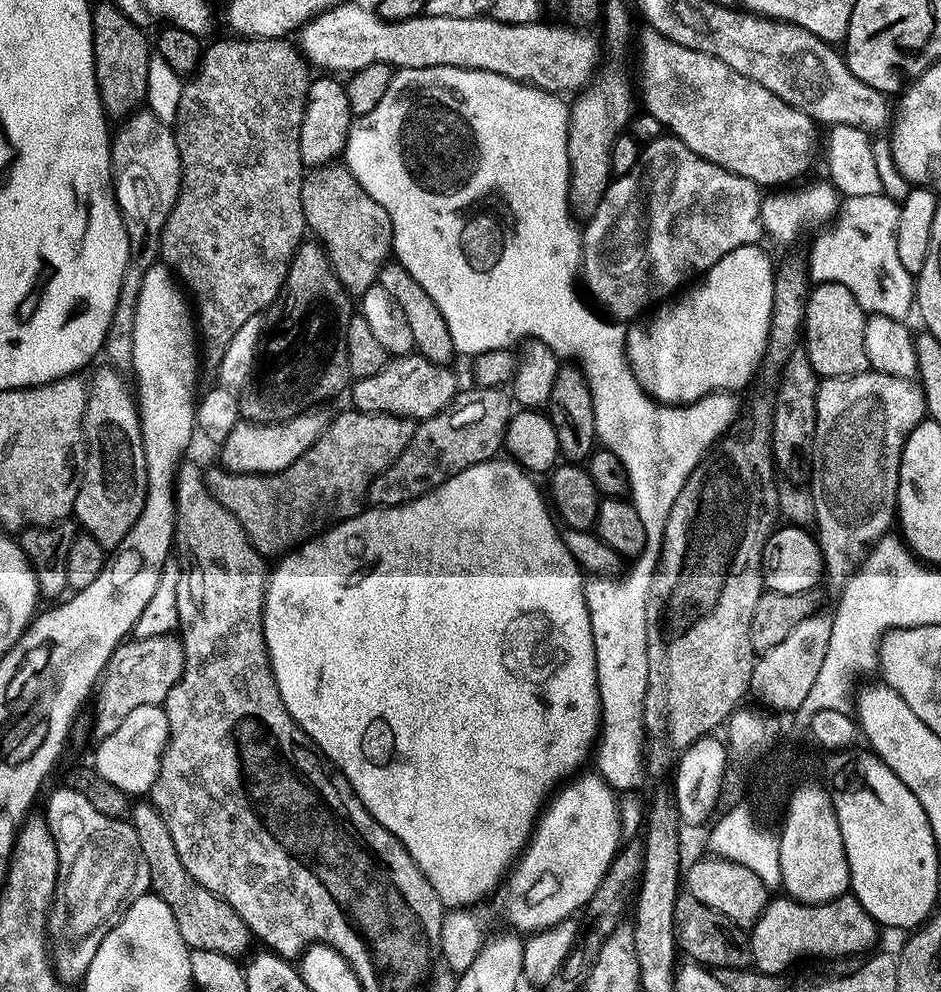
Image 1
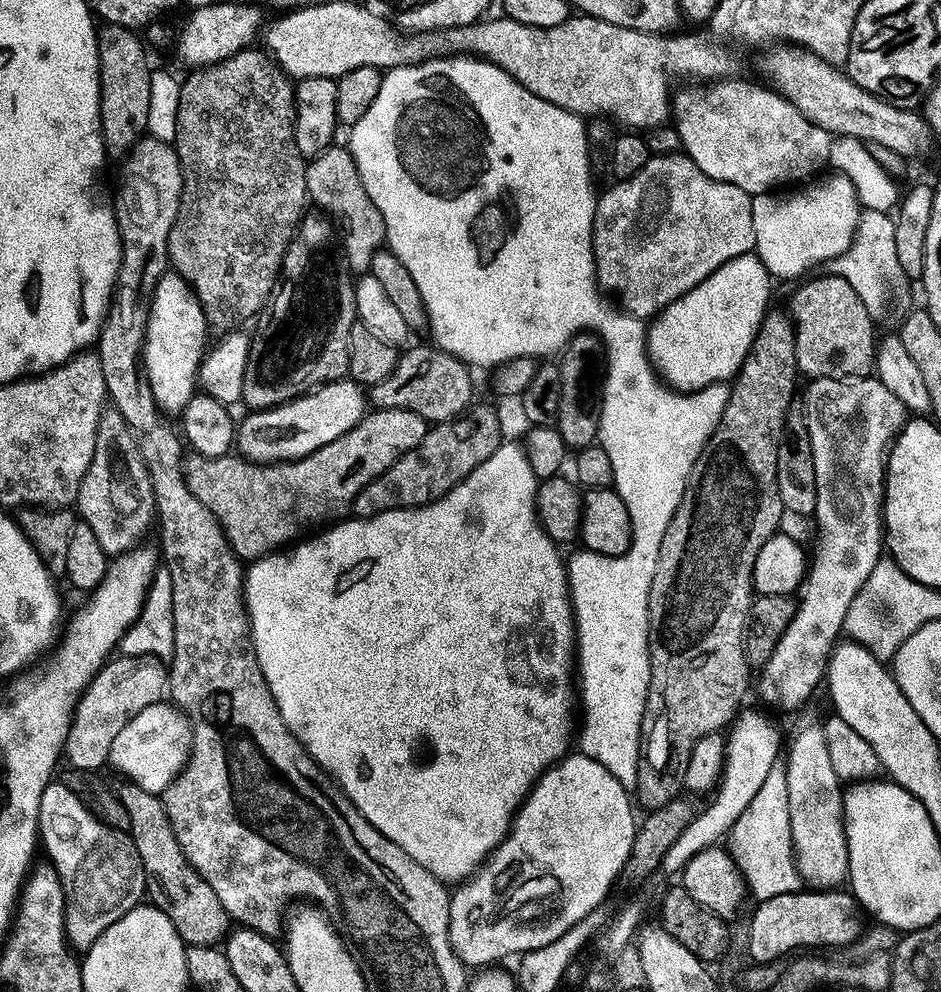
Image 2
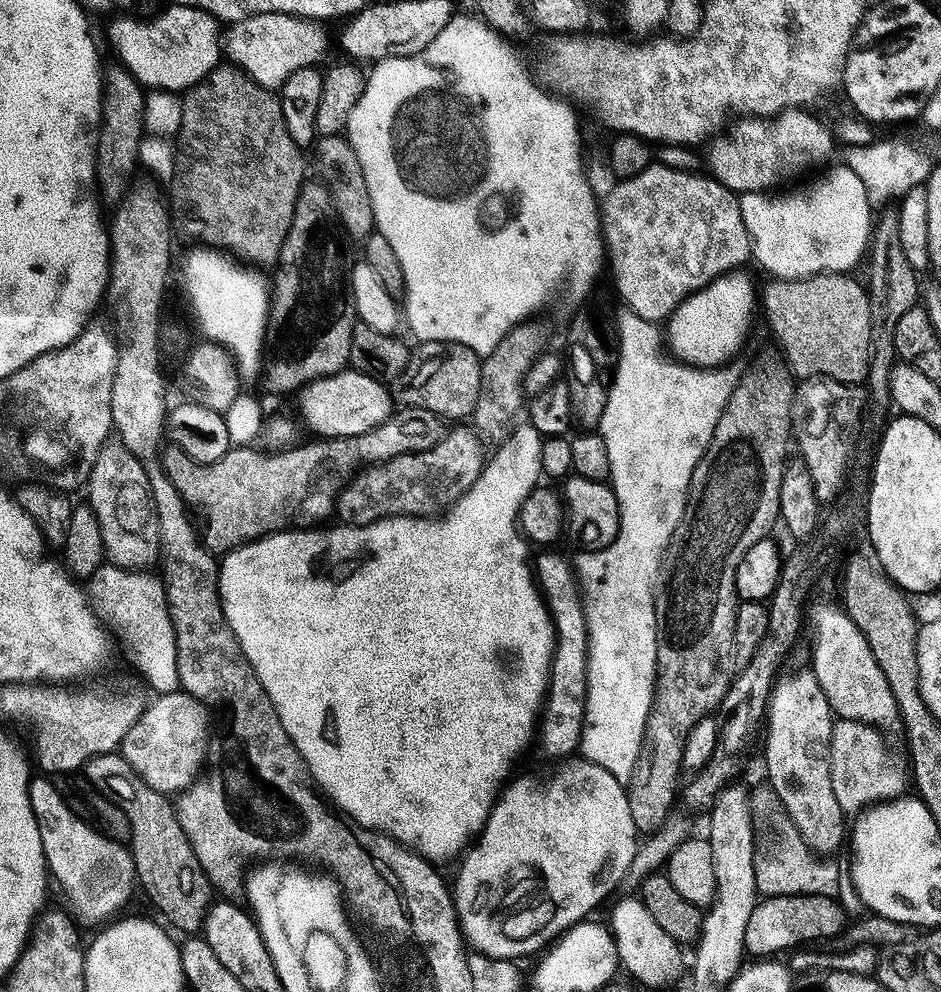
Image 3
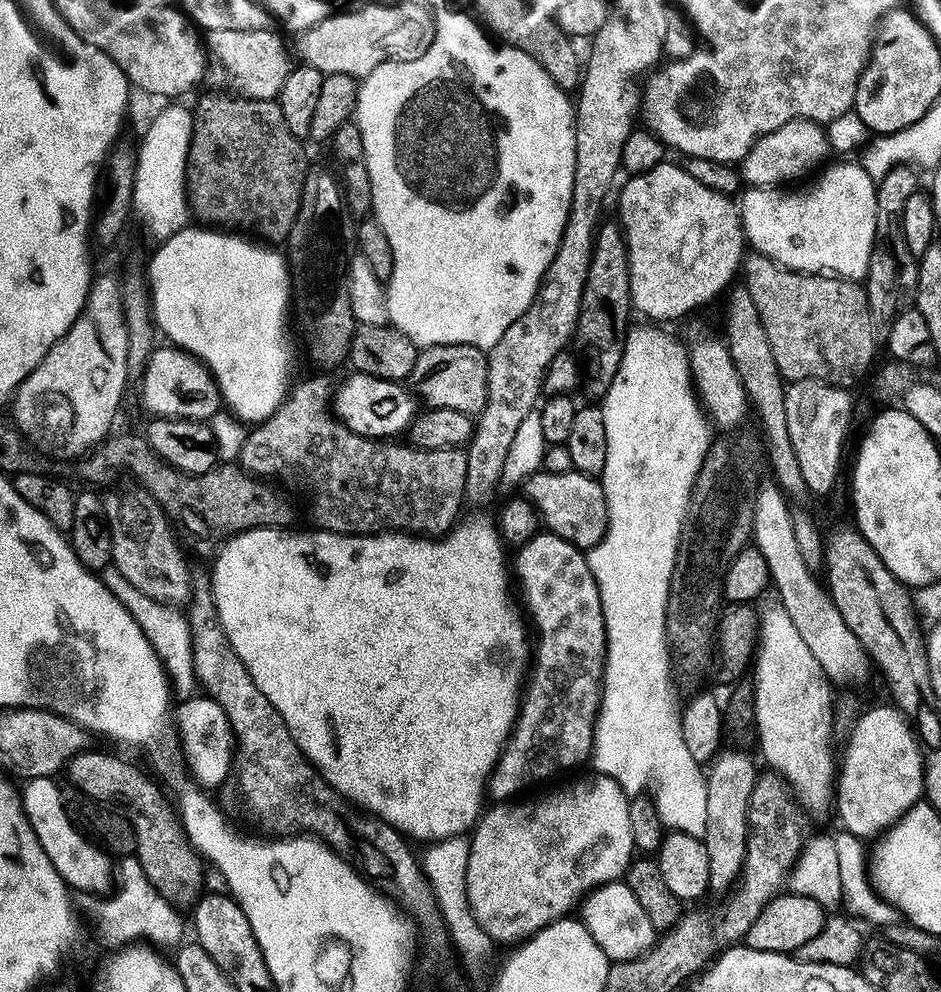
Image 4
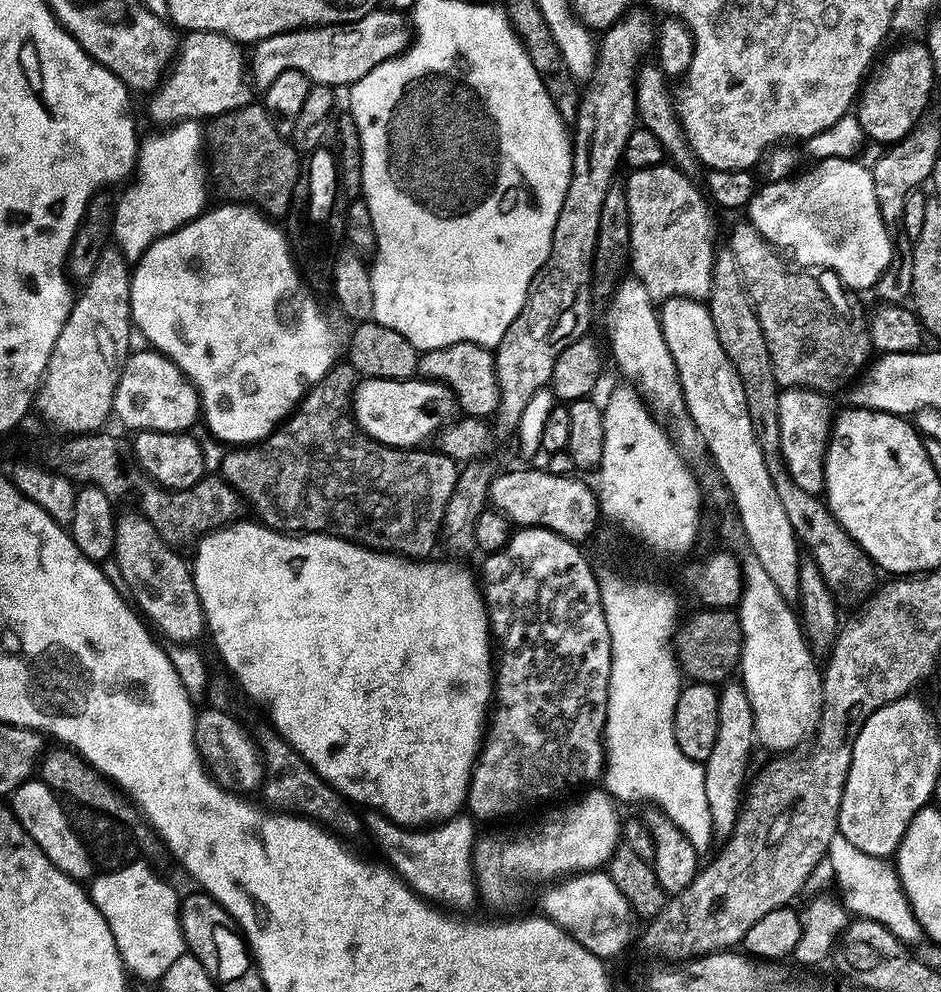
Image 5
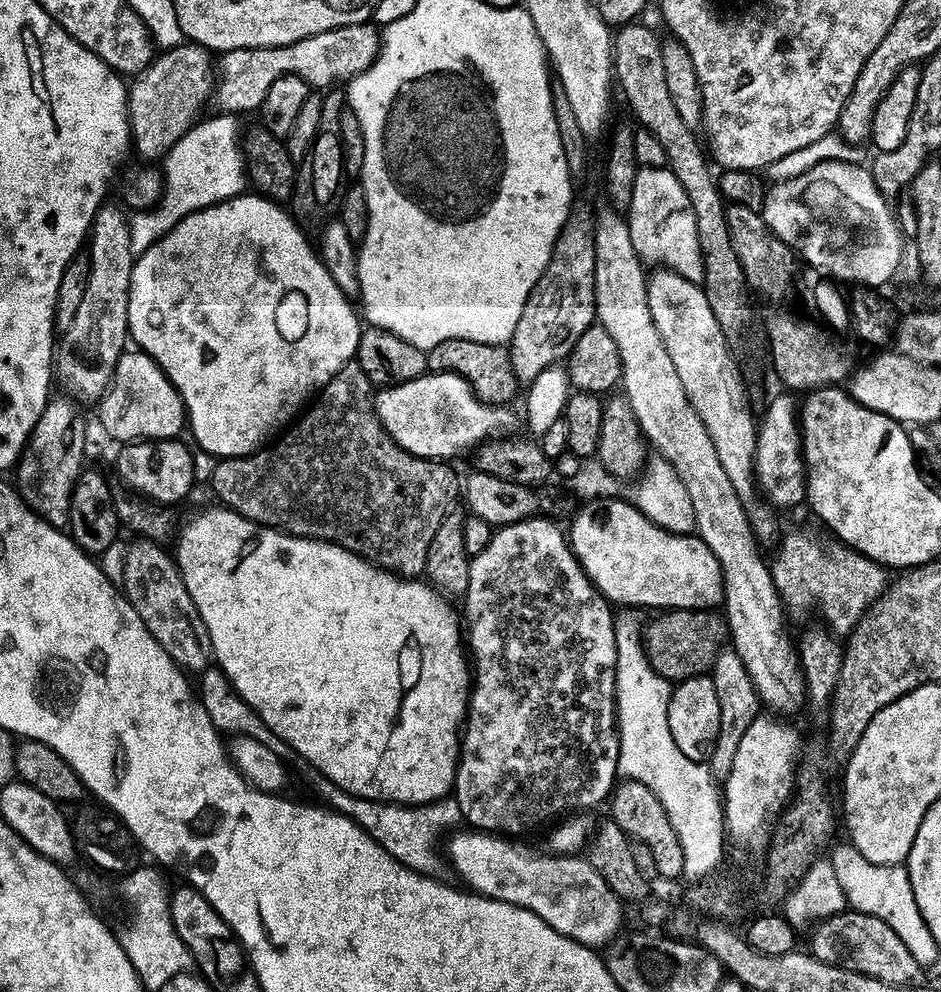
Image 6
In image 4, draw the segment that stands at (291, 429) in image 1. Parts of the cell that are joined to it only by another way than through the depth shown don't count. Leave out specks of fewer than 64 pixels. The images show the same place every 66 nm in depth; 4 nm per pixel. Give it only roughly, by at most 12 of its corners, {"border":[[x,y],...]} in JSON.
{"border":[[358,371],[334,392],[334,415],[369,438],[407,433],[418,400],[403,383]]}

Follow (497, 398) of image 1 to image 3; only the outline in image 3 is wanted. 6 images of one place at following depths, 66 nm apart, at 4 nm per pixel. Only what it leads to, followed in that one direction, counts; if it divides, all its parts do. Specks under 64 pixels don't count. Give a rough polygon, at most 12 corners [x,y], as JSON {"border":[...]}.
{"border":[[452,426],[430,450],[360,470],[340,490],[344,526],[435,518],[484,468],[482,440]]}

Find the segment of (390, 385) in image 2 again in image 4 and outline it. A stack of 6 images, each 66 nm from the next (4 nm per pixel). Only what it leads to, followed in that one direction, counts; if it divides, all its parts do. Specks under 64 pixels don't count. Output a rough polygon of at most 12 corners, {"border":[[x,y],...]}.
{"border":[[469,344],[417,351],[407,383],[428,408],[479,414],[487,355]]}

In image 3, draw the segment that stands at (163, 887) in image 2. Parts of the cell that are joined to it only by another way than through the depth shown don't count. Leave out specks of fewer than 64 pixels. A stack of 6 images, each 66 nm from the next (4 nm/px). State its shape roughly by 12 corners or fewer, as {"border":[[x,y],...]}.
{"border":[[118,752],[84,774],[130,822],[141,889],[199,931],[214,888],[173,801]]}

